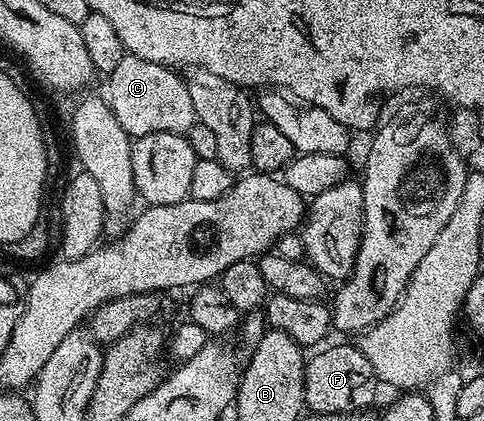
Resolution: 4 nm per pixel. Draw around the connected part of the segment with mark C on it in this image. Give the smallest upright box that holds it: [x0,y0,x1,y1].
[101,53,195,139]

